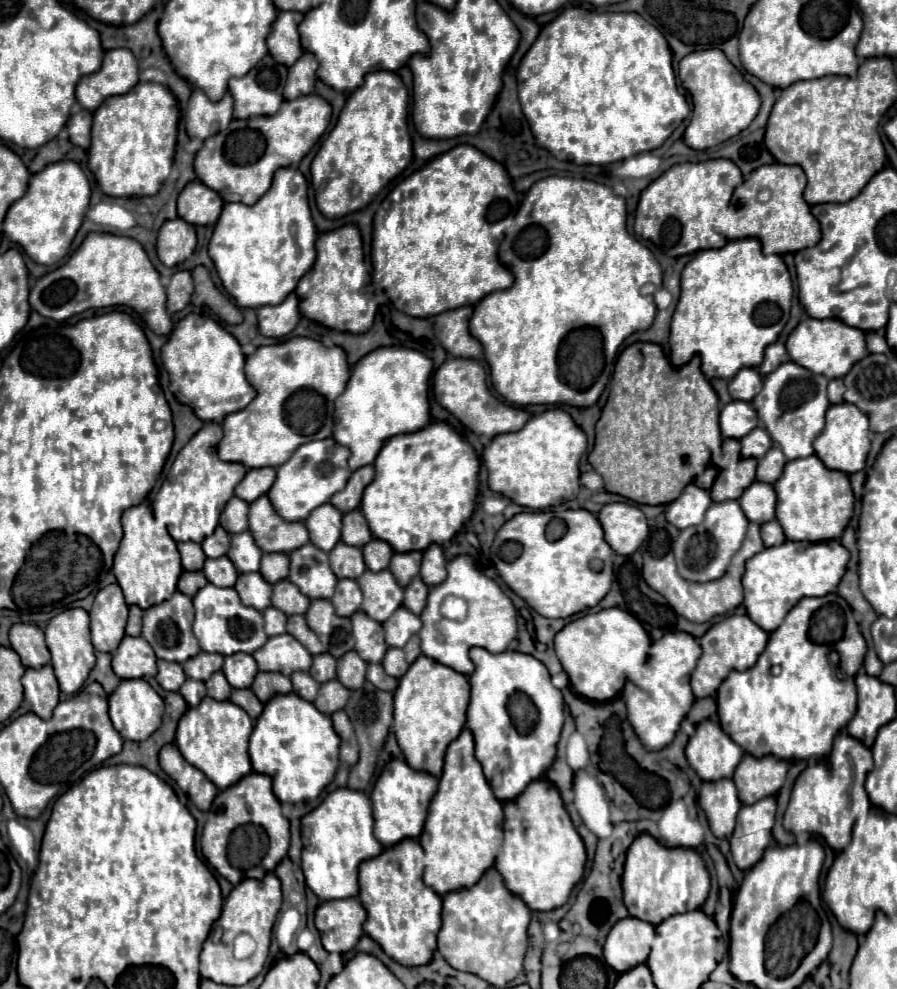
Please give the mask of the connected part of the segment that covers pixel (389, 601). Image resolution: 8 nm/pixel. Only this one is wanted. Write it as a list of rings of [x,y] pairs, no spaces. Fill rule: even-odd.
[[[365,570],[357,578],[357,584],[363,592],[361,610],[377,622],[385,622],[403,602],[403,588],[389,570]]]

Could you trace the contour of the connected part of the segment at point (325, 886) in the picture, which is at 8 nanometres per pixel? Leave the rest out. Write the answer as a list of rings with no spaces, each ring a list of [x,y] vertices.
[[[337,788],[307,816],[301,818],[303,856],[301,868],[307,886],[319,900],[337,900],[341,896],[357,896],[357,864],[381,852],[379,840],[373,836],[371,800],[361,790]]]

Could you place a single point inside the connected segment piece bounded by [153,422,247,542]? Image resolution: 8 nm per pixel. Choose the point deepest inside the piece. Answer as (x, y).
(198, 485)

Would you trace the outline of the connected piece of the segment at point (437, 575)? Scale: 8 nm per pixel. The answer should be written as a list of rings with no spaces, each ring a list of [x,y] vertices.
[[[431,544],[425,552],[423,552],[423,562],[421,562],[421,578],[425,580],[425,584],[433,586],[439,584],[441,580],[445,580],[447,570],[445,570],[445,556],[441,546]]]

